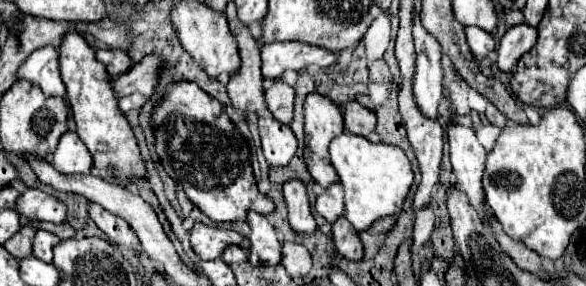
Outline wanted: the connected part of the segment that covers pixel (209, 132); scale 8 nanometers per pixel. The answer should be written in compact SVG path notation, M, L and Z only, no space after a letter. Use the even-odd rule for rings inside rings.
M178 82L168 88L164 100L154 110L152 126L160 162L166 172L182 184L188 198L214 222L240 222L248 216L250 264L278 266L282 260L280 240L274 226L264 218L274 212L274 200L258 192L250 166L248 142L238 134L238 128L232 124L222 104L200 90L198 84Z

